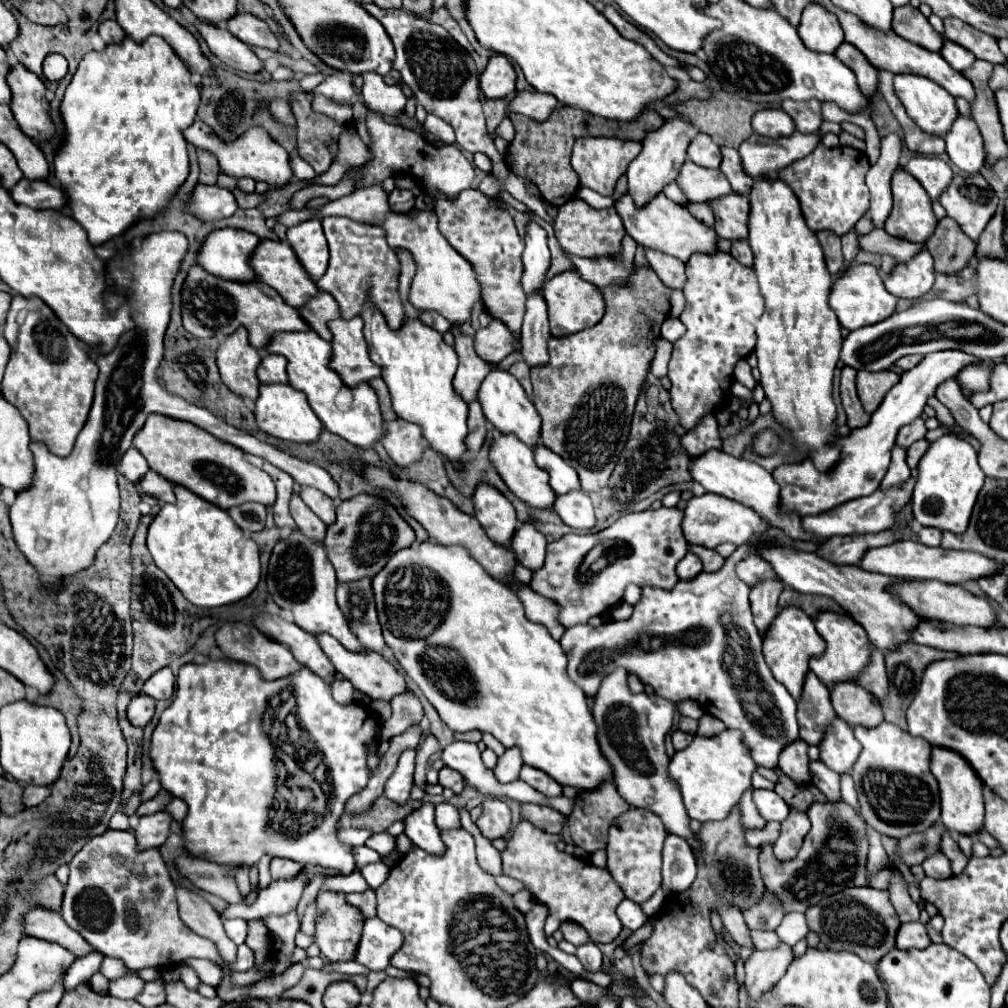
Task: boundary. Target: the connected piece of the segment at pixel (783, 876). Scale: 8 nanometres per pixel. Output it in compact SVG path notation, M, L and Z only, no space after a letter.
M845 802L813 804L807 810L807 816L813 828L795 860L777 862L771 852L771 844L761 846L761 876L767 890L781 902L785 912L805 912L825 896L833 896L851 886L867 886L865 820Z

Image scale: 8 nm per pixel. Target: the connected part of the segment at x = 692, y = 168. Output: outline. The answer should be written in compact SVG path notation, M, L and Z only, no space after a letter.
M687 160L677 176L677 184L691 202L709 202L731 194L731 184L721 170L709 170Z

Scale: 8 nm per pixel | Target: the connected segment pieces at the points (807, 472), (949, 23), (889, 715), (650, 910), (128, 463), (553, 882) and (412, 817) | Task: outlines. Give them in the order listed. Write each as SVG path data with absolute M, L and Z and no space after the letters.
M933 352L933 356L925 356L923 364L917 364L913 370L905 372L899 384L891 388L881 406L871 414L871 422L865 428L857 428L847 438L841 438L839 446L843 446L843 456L831 472L821 474L811 460L779 466L773 472L773 478L777 484L781 484L781 500L785 500L789 508L797 508L801 516L813 516L853 498L873 494L889 468L891 448L895 446L899 428L917 420L923 414L927 400L935 396L939 384L955 378L969 362L973 362L973 356L965 356L963 352Z
M945 18L945 38L961 44L969 52L975 54L979 60L987 60L991 64L1005 64L1005 56L1001 54L997 40L985 32L975 30L973 26L957 20L957 18Z
M909 642L909 644L903 644L897 652L889 652L885 654L885 662L887 662L887 676L891 680L891 688L887 692L887 696L881 700L881 708L883 708L883 714L885 714L885 720L891 722L891 724L897 724L901 728L907 728L907 722L905 722L905 712L921 684L921 676L923 676L923 670L935 662L935 660L945 660L945 658L957 658L957 656L963 656L959 652L943 652L943 650L933 650L929 646L921 646L921 644L915 644L915 642Z
M659 888L647 902L643 902L641 904L641 910L647 914L647 916L653 916L653 914L657 914L659 912L659 908L661 908L661 904L663 904L663 900L665 900L665 894L663 894L663 890Z
M129 448L123 458L121 458L121 464L117 466L117 472L123 474L127 480L131 480L133 484L137 484L147 472L149 472L149 464L147 460L141 456L141 452L137 448Z
M521 820L507 840L507 848L501 852L503 874L521 880L525 890L533 894L535 902L547 908L545 934L551 936L563 922L575 922L583 926L595 944L613 942L621 932L621 922L615 914L617 904L625 898L621 888L613 884L613 878L605 868L579 861L557 848L559 836L541 832L533 824Z
M423 804L419 810L409 814L405 818L405 834L413 840L413 844L417 844L427 854L443 856L445 844L441 840L439 828L435 826L433 812L435 812L433 804Z

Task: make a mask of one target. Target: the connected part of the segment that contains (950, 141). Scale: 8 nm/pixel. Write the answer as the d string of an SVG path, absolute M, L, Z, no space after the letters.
M957 116L949 132L945 134L949 160L967 174L977 174L985 162L983 140L975 120Z

